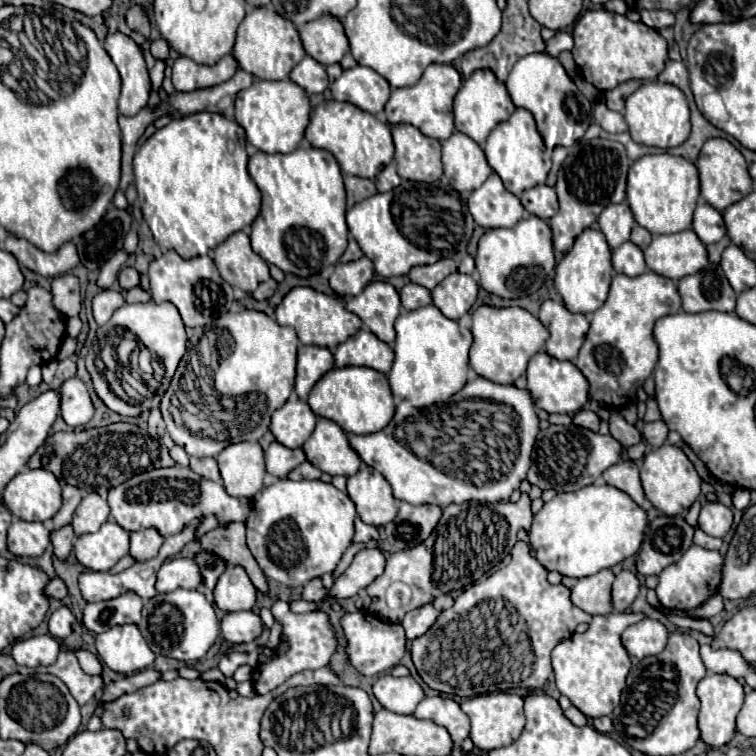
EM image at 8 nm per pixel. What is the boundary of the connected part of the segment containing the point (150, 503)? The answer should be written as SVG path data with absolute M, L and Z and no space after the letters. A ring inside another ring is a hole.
M159 468L141 472L127 482L109 490L109 506L115 522L127 532L157 528L163 536L181 532L193 518L205 518L209 514L221 516L221 524L231 520L247 520L249 504L227 494L223 484L197 476L191 468ZM157 500L157 502L155 502Z

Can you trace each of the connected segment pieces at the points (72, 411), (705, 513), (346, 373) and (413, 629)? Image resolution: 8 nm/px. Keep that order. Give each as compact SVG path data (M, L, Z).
M69 378L61 384L61 416L69 426L83 426L87 424L93 414L95 406L91 402L89 390L83 384L83 380Z
M707 502L701 508L697 524L705 534L723 538L733 524L733 512L721 502Z
M347 366L347 368L333 368L323 376L309 394L309 406L317 416L335 420L345 432L353 434L373 434L383 430L393 414L395 402L393 392L389 388L387 376L367 368L367 366Z
M425 604L421 608L415 608L415 610L407 612L401 626L405 628L407 638L413 640L417 636L423 636L431 628L431 624L437 620L437 616L439 616L439 612L431 604Z

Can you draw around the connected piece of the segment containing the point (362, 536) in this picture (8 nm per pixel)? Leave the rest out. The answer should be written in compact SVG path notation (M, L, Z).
M357 516L357 518L355 518L355 538L353 538L353 542L363 542L363 544L367 544L367 542L377 540L377 538L379 538L377 528L365 524L365 522Z

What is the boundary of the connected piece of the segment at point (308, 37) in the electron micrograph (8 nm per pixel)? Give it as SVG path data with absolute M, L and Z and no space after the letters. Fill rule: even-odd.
M329 14L303 24L299 28L299 36L305 52L325 66L341 62L341 58L349 52L341 20Z

